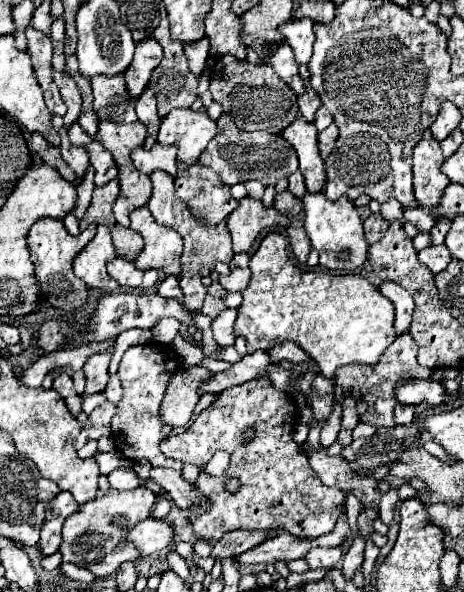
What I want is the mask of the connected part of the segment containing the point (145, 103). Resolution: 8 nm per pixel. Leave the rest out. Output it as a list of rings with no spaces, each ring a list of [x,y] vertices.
[[[145,88],[145,92],[137,98],[135,112],[137,112],[139,122],[143,122],[147,126],[147,138],[145,138],[143,146],[151,148],[157,142],[157,132],[159,132],[159,124],[161,124],[161,118],[157,114],[157,102],[155,102],[151,88]]]

